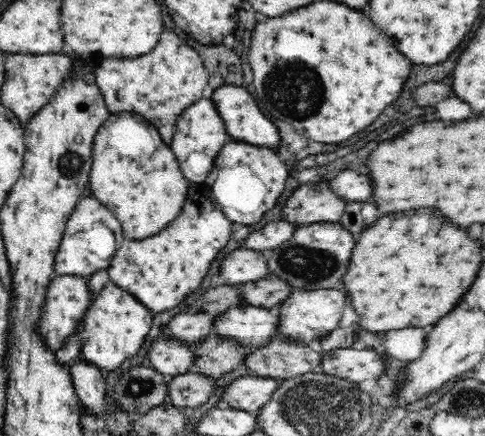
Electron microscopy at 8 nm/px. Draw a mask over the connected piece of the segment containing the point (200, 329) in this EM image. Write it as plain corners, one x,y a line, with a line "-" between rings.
180,312
171,317
166,326
166,336
190,346
210,334
211,319
212,317
207,314
191,315
187,312

